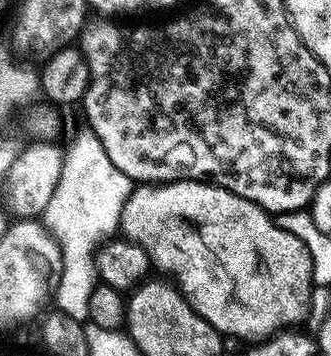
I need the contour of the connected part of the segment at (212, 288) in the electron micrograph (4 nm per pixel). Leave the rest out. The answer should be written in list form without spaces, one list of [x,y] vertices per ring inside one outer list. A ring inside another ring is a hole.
[[[180,180],[177,182],[165,182],[162,184],[139,184],[131,191],[127,202],[124,204],[122,212],[121,230],[128,239],[134,240],[147,248],[147,253],[151,256],[151,261],[156,267],[160,266],[167,275],[177,283],[183,291],[188,302],[195,307],[195,310],[213,324],[213,328],[224,336],[232,334],[235,338],[251,338],[247,340],[266,340],[272,334],[279,333],[284,328],[294,327],[295,322],[299,322],[307,314],[307,309],[311,306],[311,290],[313,291],[313,264],[309,256],[309,248],[293,236],[293,232],[285,232],[279,227],[274,217],[268,211],[263,210],[257,204],[237,196],[232,190],[226,190],[216,186],[206,180]]]

